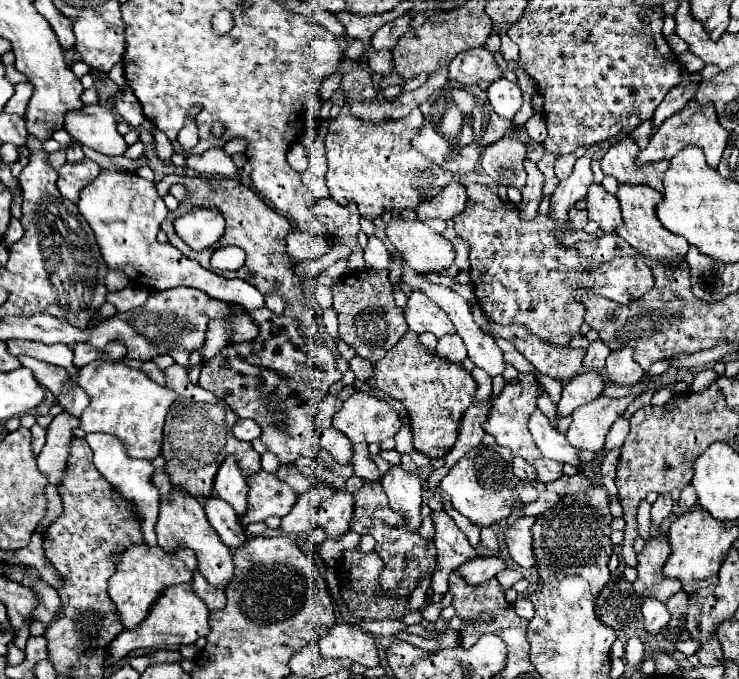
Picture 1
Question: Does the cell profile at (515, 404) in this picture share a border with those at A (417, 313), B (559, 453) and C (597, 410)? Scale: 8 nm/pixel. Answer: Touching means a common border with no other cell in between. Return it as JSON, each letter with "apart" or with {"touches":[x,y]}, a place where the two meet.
{"A":"apart","B":{"touches":[536,442]},"C":"apart"}

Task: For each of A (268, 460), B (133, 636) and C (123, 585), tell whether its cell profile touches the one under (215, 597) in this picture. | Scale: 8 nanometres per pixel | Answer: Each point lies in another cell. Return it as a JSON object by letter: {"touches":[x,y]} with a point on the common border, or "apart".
{"A":"apart","B":{"touches":[199,597]},"C":{"touches":[192,575]}}

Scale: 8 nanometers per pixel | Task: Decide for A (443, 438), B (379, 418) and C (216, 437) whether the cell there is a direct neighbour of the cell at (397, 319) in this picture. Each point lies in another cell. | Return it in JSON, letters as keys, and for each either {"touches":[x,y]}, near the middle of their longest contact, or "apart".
{"A":{"touches":[391,347]},"B":"apart","C":"apart"}

